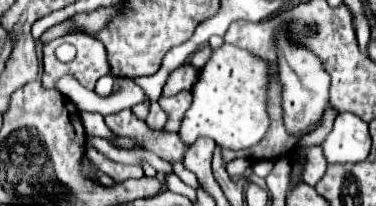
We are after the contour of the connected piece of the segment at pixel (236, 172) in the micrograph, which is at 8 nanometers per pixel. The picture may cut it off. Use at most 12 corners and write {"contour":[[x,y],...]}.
{"contour":[[232,160],[226,170],[232,178],[240,178],[250,166],[248,160]]}

